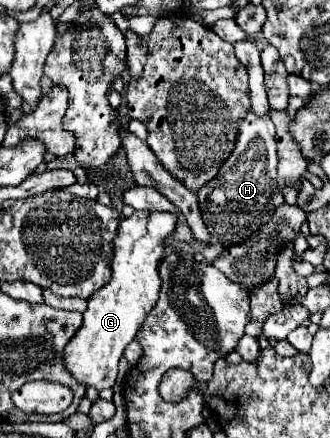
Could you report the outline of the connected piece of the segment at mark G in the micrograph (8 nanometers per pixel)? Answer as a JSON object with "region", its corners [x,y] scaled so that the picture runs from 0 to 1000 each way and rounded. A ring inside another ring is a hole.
{"region":[[[412,479],[394,498],[376,498],[376,511],[364,511],[345,543],[339,635],[267,680],[255,735],[194,795],[194,836],[230,872],[291,890],[339,886],[376,795],[406,776],[448,708],[479,680],[491,648],[479,603],[497,589],[503,543],[527,534],[533,507],[539,493],[527,484]]]}

